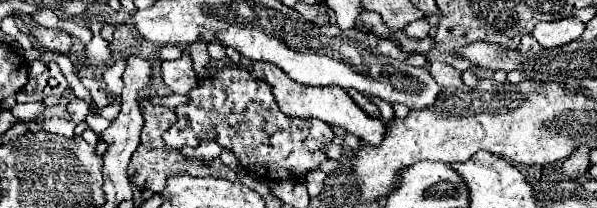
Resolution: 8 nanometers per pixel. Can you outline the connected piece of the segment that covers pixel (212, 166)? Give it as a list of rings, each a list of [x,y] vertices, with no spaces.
[[[141,100],[141,114],[143,114],[143,120],[145,120],[145,126],[141,130],[141,144],[139,148],[133,152],[131,156],[131,162],[127,166],[127,174],[129,174],[129,182],[139,188],[139,190],[153,190],[153,192],[161,192],[167,184],[169,178],[173,176],[179,176],[179,174],[191,174],[191,176],[217,176],[217,178],[227,178],[231,182],[237,180],[237,172],[227,168],[219,158],[215,160],[189,160],[185,156],[181,156],[179,150],[171,150],[161,134],[165,132],[165,128],[169,128],[169,124],[173,124],[175,116],[173,116],[173,110],[165,108],[165,106],[151,106],[147,100]]]

